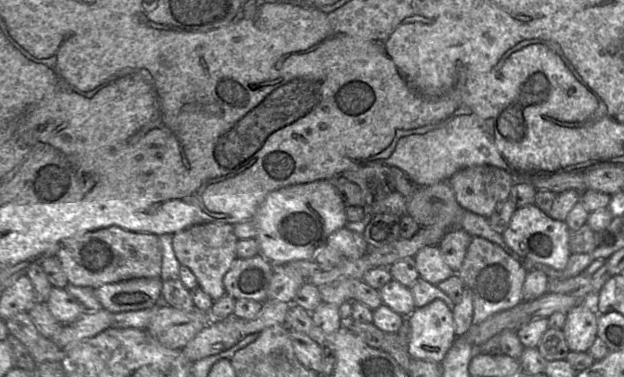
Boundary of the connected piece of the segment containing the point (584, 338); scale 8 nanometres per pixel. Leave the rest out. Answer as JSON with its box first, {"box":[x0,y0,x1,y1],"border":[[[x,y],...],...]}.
{"box":[562,303,598,352],"border":[[[580,303],[566,313],[562,328],[571,352],[587,352],[597,338],[598,314],[590,304]]]}

